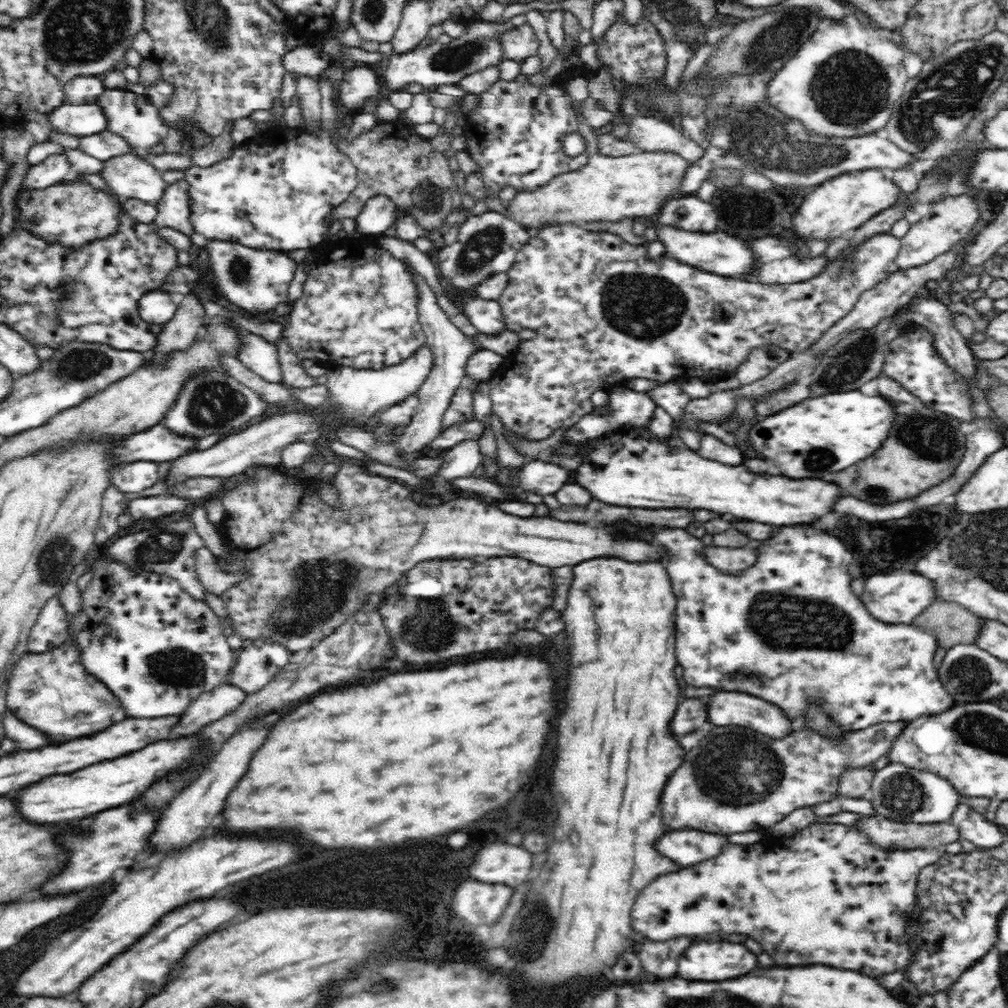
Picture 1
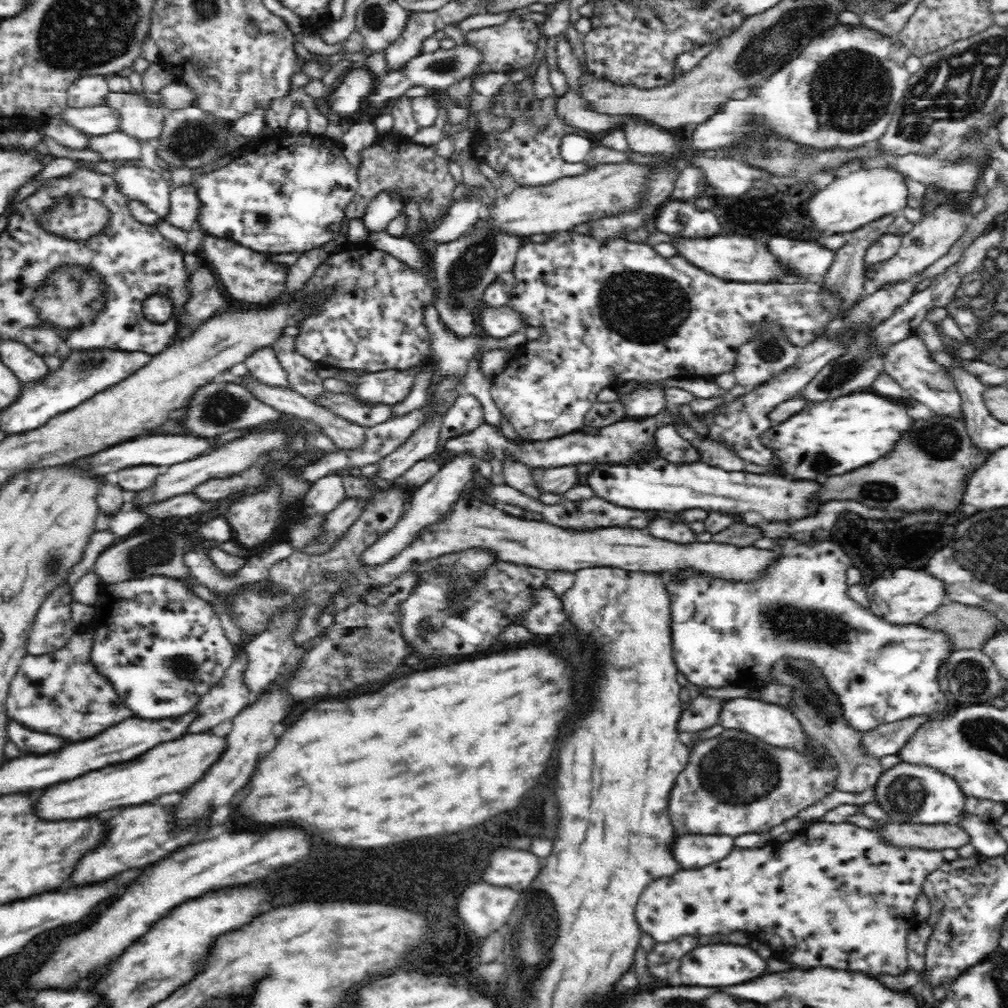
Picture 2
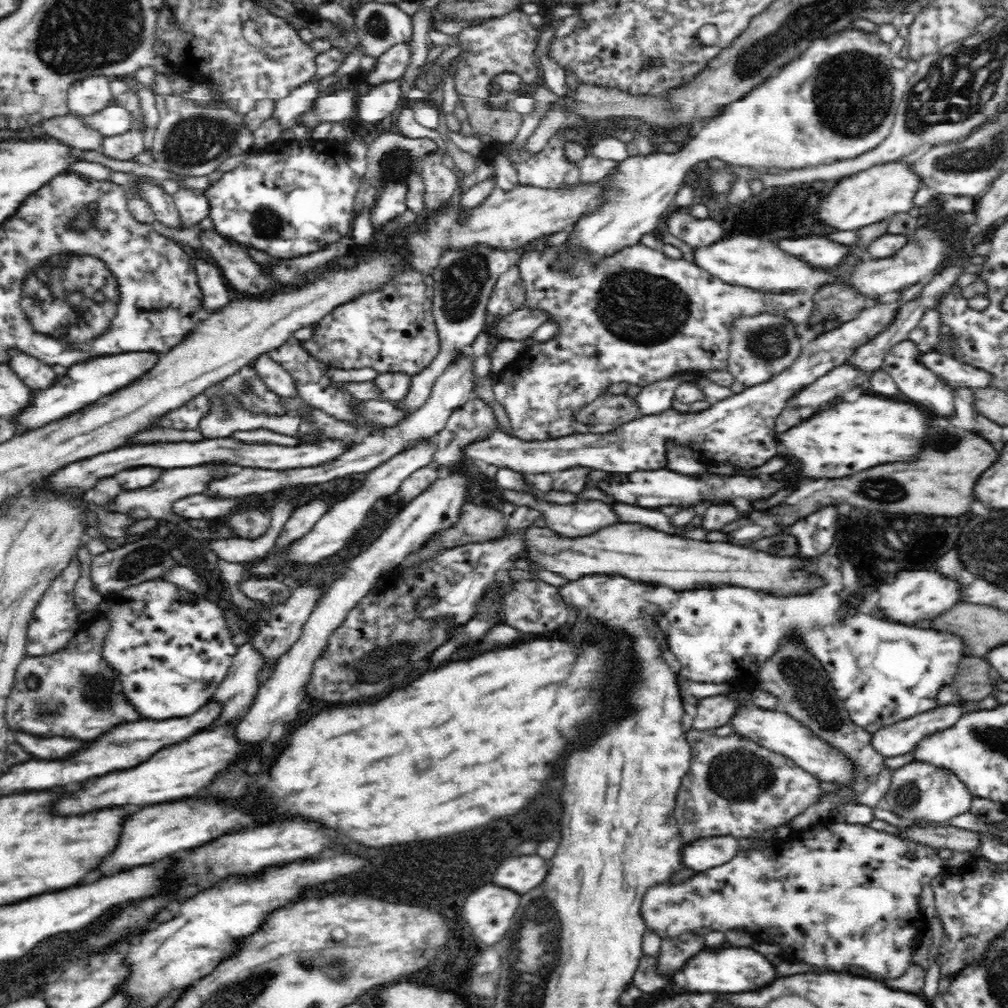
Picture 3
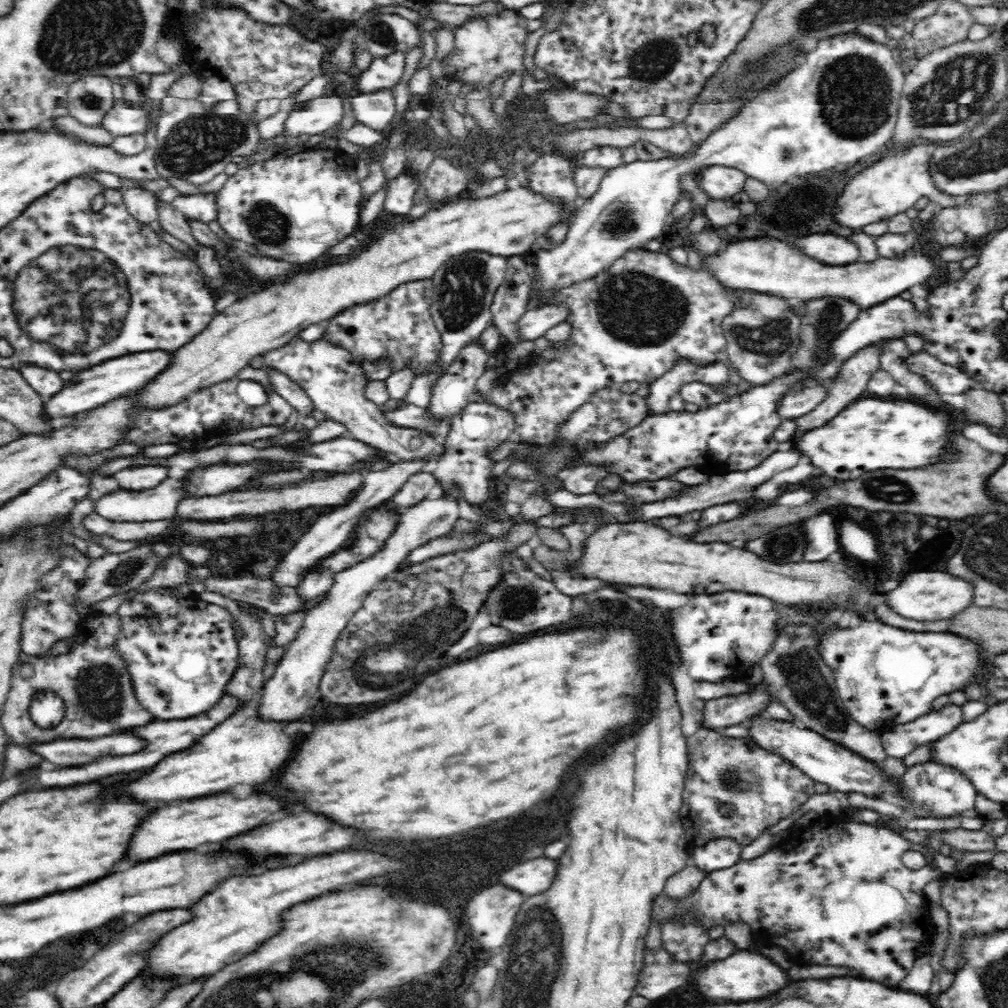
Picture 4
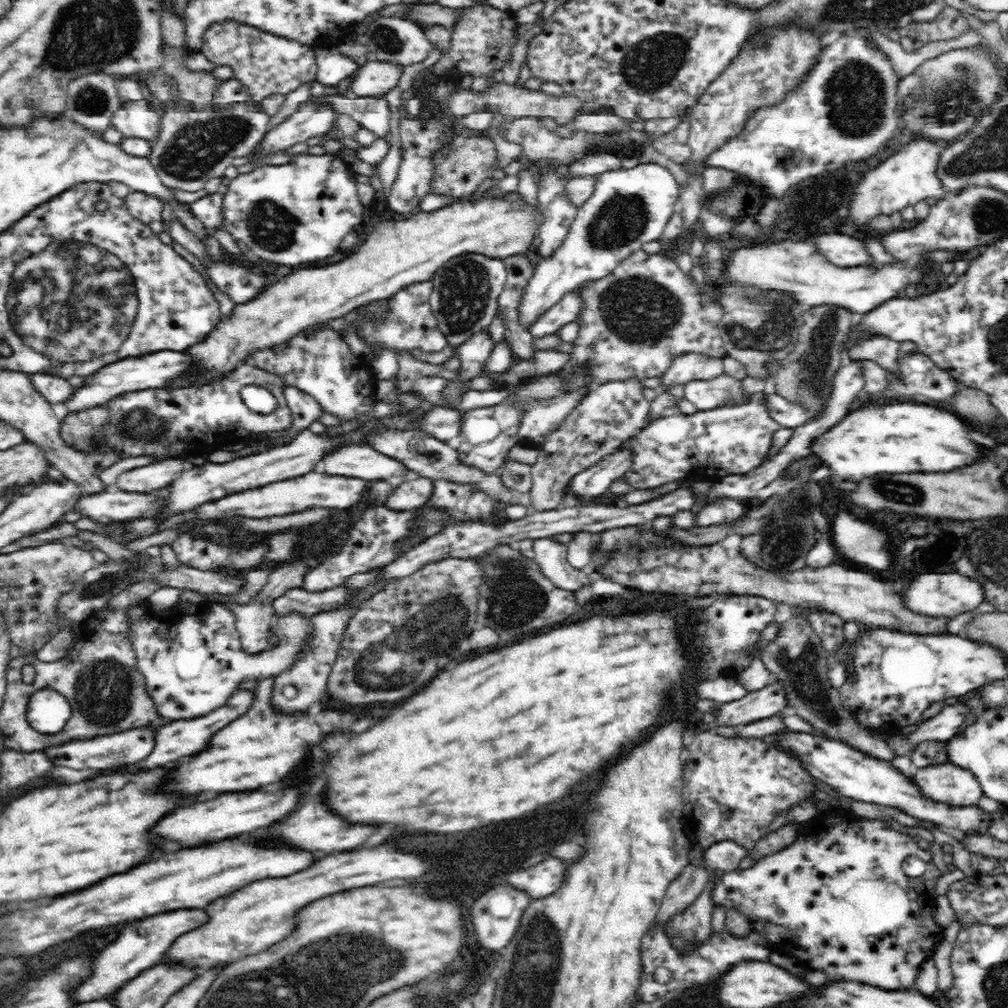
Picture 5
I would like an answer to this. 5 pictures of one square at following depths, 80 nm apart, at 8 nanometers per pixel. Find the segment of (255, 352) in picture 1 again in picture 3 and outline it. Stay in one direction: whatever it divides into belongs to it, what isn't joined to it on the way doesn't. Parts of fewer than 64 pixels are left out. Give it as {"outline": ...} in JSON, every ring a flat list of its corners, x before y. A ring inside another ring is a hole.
{"outline":[[267,353,256,361,253,368,257,370,265,385,278,396,283,399,300,397,297,394,296,383,293,381,292,375]]}

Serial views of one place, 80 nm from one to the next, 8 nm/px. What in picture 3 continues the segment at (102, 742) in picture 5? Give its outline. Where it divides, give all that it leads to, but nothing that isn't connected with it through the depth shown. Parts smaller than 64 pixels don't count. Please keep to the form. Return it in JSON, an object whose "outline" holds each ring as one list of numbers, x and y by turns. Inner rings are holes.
{"outline":[[14,732,16,740,28,750,30,754,36,754,40,758,64,758,64,754,72,754,72,750,80,750,84,746,82,740,70,740,70,738,36,738,28,733]]}

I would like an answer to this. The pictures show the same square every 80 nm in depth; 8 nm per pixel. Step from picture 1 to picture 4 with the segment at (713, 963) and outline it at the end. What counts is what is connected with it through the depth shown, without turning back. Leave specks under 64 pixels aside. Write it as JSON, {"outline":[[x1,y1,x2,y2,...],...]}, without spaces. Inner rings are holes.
{"outline":[[746,950,736,952,726,960,718,960,696,974,696,986,700,988,700,992,710,998,720,998,724,1002,728,1002,728,998,732,998,732,1002,736,1002,736,998,760,998,760,994,768,994,768,990,784,986,784,982,788,982,788,976,780,966,772,964,760,954,752,954]]}

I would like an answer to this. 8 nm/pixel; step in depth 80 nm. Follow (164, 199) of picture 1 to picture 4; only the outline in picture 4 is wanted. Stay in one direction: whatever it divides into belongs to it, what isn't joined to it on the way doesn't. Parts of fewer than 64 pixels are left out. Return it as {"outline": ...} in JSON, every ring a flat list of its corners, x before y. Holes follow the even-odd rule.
{"outline":[[180,194,173,200,173,205,176,210,186,215,189,220,198,220,205,223,217,220,217,201,215,194,195,194,186,195]]}

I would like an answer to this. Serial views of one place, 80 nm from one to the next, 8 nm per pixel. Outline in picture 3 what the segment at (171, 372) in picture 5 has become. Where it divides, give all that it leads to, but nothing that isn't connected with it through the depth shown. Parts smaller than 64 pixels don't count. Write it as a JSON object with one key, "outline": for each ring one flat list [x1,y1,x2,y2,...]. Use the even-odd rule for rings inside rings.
{"outline":[[122,353,114,356,102,355,102,358,90,359,90,362,84,362,84,364,72,364,67,368,67,374,57,378,51,387,41,391,33,390,29,406,17,415,13,420,14,424,22,432,43,427,59,418,74,414,104,395,128,386,145,372,152,370,159,358,160,353]]}

